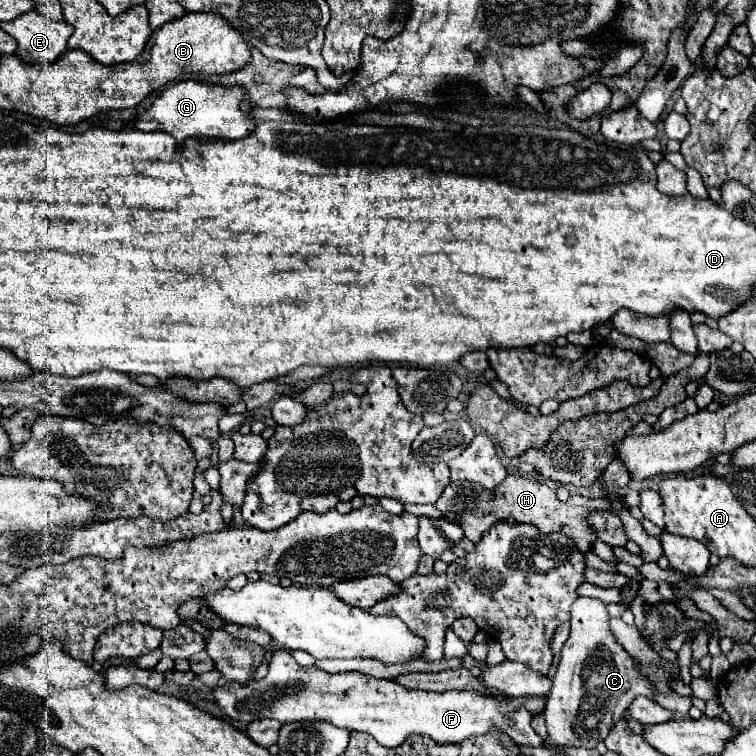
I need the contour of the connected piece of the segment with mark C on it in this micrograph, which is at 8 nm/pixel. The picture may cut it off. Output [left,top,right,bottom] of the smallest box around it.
[544,596,692,748]

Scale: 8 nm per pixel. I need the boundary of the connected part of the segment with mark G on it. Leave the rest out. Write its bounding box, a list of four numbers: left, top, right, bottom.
[132,80,254,146]

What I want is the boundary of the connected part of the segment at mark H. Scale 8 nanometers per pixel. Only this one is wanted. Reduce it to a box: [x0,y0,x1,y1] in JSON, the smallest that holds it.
[434,474,614,552]

